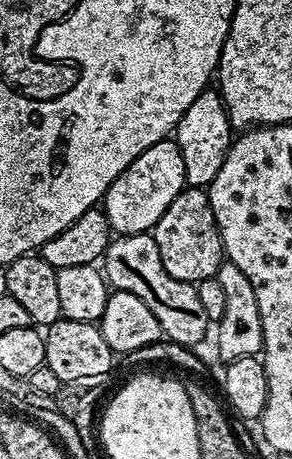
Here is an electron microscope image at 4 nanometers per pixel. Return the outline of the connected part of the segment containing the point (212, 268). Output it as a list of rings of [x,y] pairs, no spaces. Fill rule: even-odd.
[[[187,186],[183,189],[175,197],[173,204],[165,208],[161,220],[157,220],[153,233],[157,252],[161,252],[161,264],[165,264],[165,272],[169,272],[169,276],[182,282],[198,284],[201,280],[218,275],[225,255],[206,189],[197,186]]]

